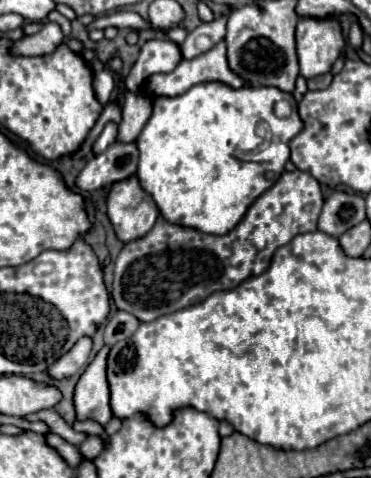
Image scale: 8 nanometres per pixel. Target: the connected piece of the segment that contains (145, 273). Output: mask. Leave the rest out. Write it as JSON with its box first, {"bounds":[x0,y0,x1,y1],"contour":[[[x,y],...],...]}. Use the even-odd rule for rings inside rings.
{"bounds":[112,172,324,322],"contour":[[[284,172],[246,212],[242,222],[224,236],[172,224],[160,216],[154,228],[132,242],[126,242],[114,264],[112,300],[116,308],[134,314],[140,322],[178,312],[202,302],[212,292],[230,290],[244,280],[262,274],[262,266],[272,262],[274,252],[296,234],[314,232],[324,202],[318,180],[308,172]]]}

